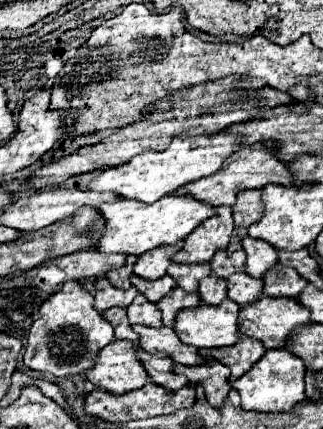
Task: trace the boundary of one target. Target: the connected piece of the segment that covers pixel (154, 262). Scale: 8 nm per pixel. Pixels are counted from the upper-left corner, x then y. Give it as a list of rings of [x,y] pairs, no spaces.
[[[183,241],[177,245],[163,245],[161,249],[153,249],[149,253],[143,253],[137,257],[137,263],[133,265],[133,273],[143,279],[159,279],[165,275],[173,255],[183,247]]]

